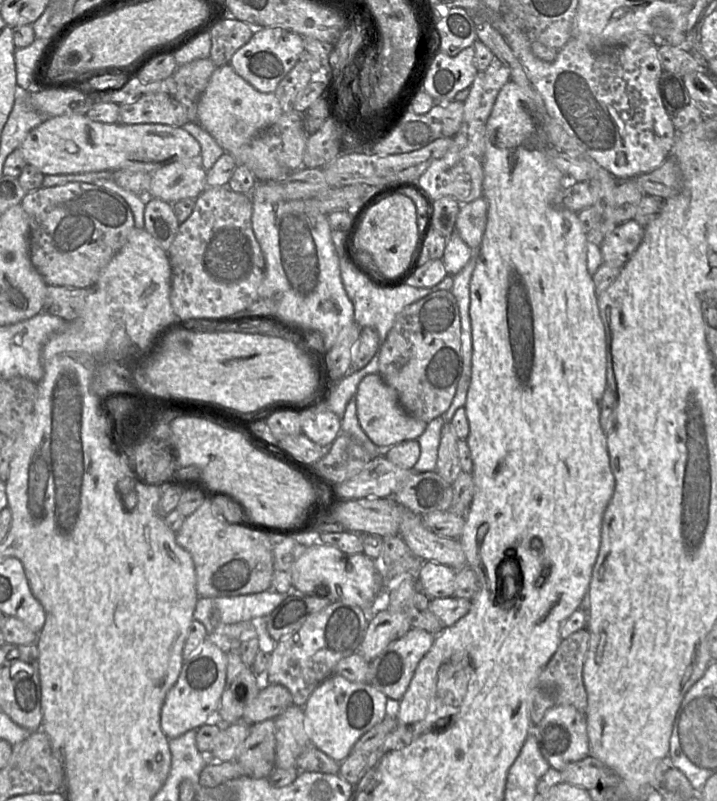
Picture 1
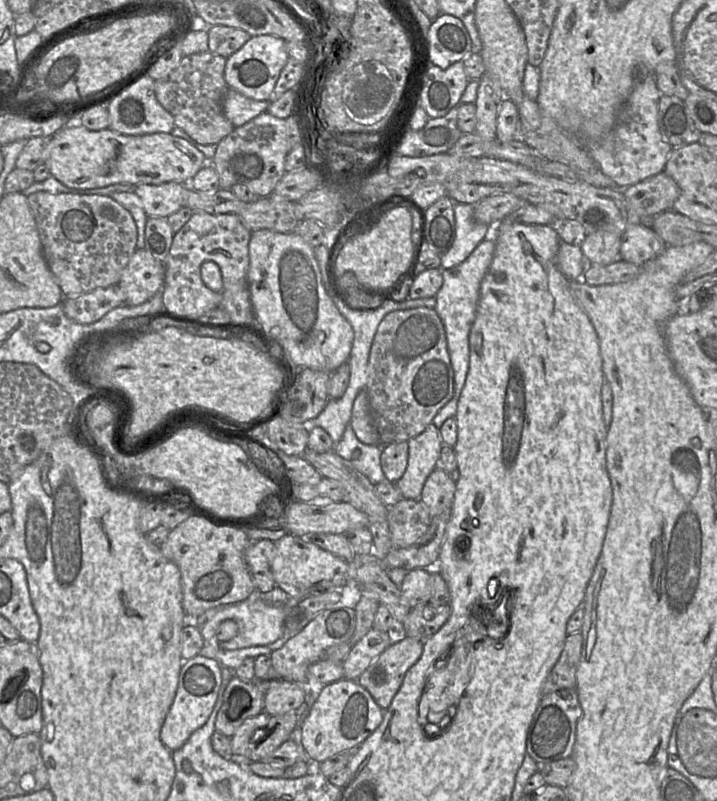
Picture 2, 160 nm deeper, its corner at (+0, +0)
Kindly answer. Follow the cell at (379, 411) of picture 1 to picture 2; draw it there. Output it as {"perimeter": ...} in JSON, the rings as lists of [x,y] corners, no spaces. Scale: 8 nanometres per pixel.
{"perimeter":[[[366,386],[354,400],[349,423],[361,442],[367,445],[380,445],[380,438],[371,417]]]}

